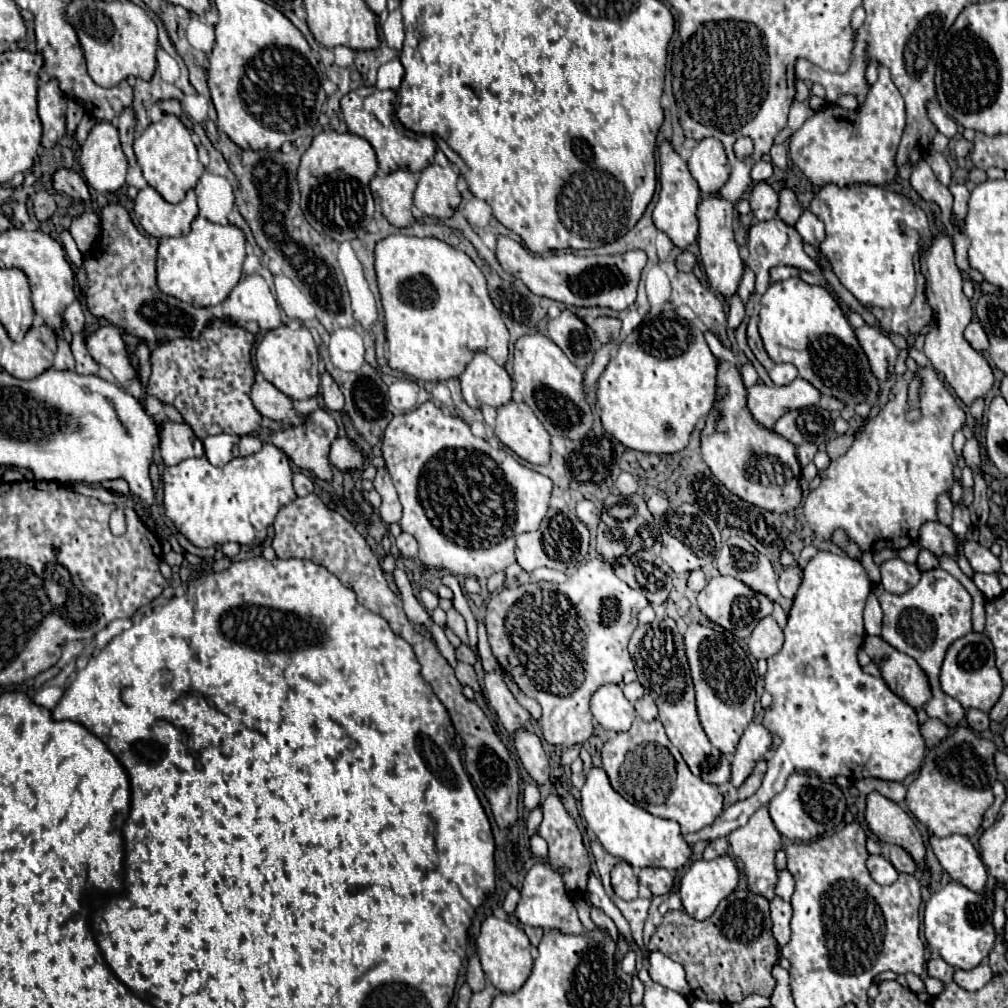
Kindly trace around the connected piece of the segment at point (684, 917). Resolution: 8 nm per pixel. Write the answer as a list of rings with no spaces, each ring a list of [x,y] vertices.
[[[733,890],[715,910],[713,916],[699,922],[691,918],[685,910],[673,910],[663,916],[663,924],[655,930],[651,936],[651,942],[647,946],[651,952],[659,950],[671,960],[679,962],[685,968],[687,982],[693,990],[693,994],[701,1000],[709,1002],[721,1002],[723,1006],[729,1006],[733,1002],[741,1002],[749,994],[761,994],[771,996],[775,988],[775,978],[771,976],[773,964],[779,960],[779,946],[777,940],[771,934],[771,916],[769,916],[769,900],[751,892],[751,890]]]

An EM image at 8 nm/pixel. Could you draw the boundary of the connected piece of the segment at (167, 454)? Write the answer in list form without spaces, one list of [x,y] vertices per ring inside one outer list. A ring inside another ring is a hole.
[[[163,420],[159,450],[165,466],[173,466],[179,464],[181,460],[201,456],[203,442],[193,434],[193,430],[187,424]]]

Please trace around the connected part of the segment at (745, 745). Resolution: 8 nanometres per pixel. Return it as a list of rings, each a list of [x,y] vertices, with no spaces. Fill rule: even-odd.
[[[751,722],[739,740],[739,746],[731,762],[731,784],[735,788],[739,788],[749,778],[755,764],[765,756],[769,746],[771,746],[769,730],[763,724]]]

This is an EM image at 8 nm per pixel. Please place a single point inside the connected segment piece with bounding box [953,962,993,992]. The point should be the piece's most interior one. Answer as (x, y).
(982, 974)

